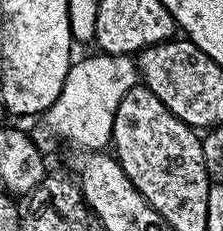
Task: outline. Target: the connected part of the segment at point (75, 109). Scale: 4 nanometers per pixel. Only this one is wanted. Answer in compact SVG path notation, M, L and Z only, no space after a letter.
M94 53L91 59L71 62L60 89L60 97L56 97L56 101L44 113L46 127L56 138L71 143L71 148L88 151L109 148L114 134L116 109L124 93L139 86L139 83L137 62L128 55Z

